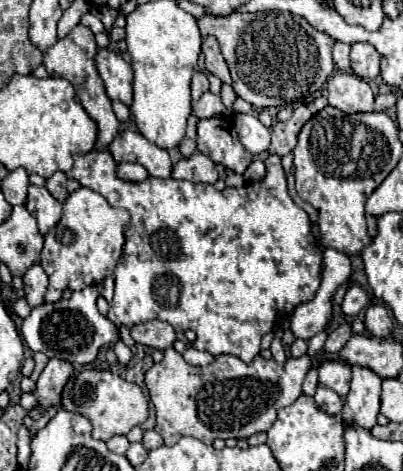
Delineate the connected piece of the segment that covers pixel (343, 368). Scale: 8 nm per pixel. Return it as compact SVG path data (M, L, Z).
M340 359L324 361L320 365L320 369L318 369L318 373L320 373L318 381L322 385L326 385L328 389L336 391L340 397L346 397L348 395L348 387L350 387L350 375L352 375L350 369L352 367L346 361L340 361Z

